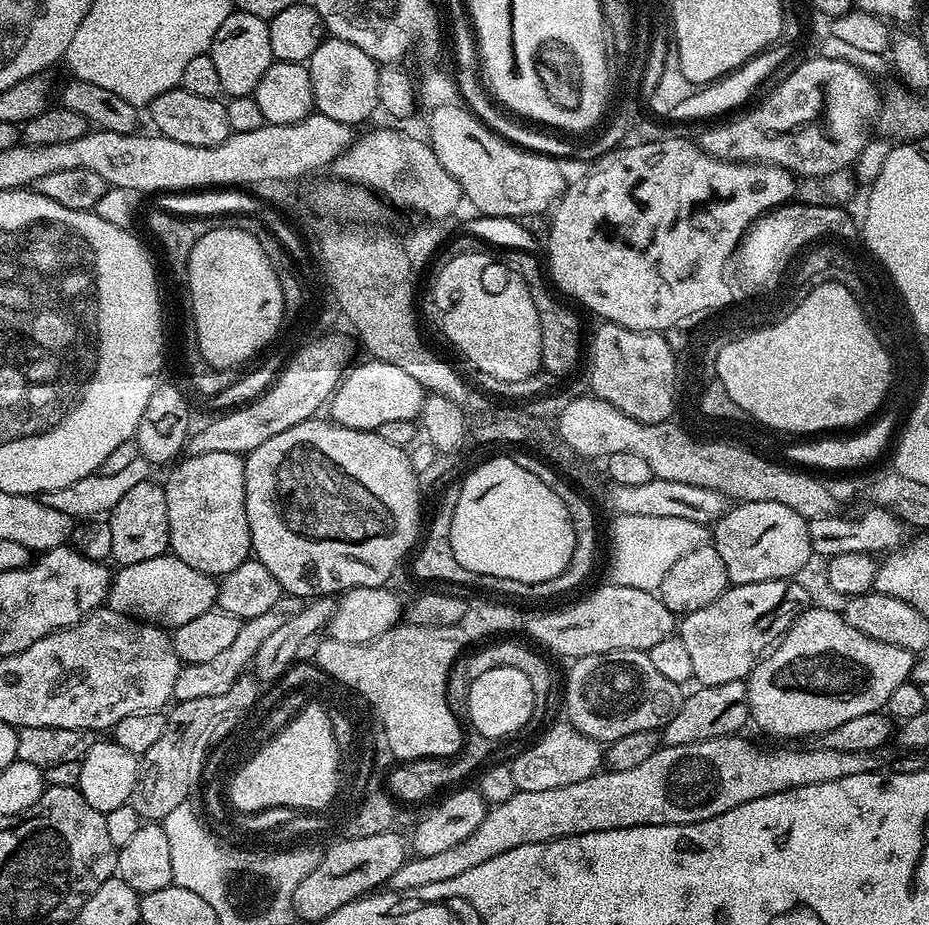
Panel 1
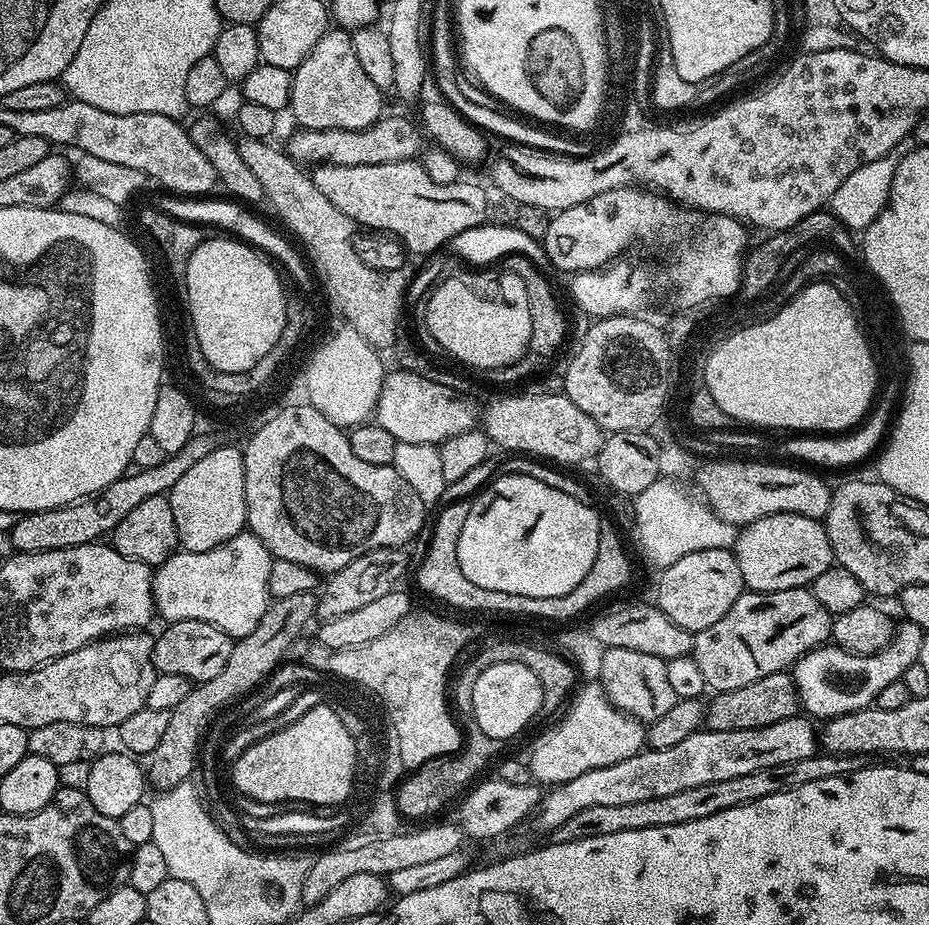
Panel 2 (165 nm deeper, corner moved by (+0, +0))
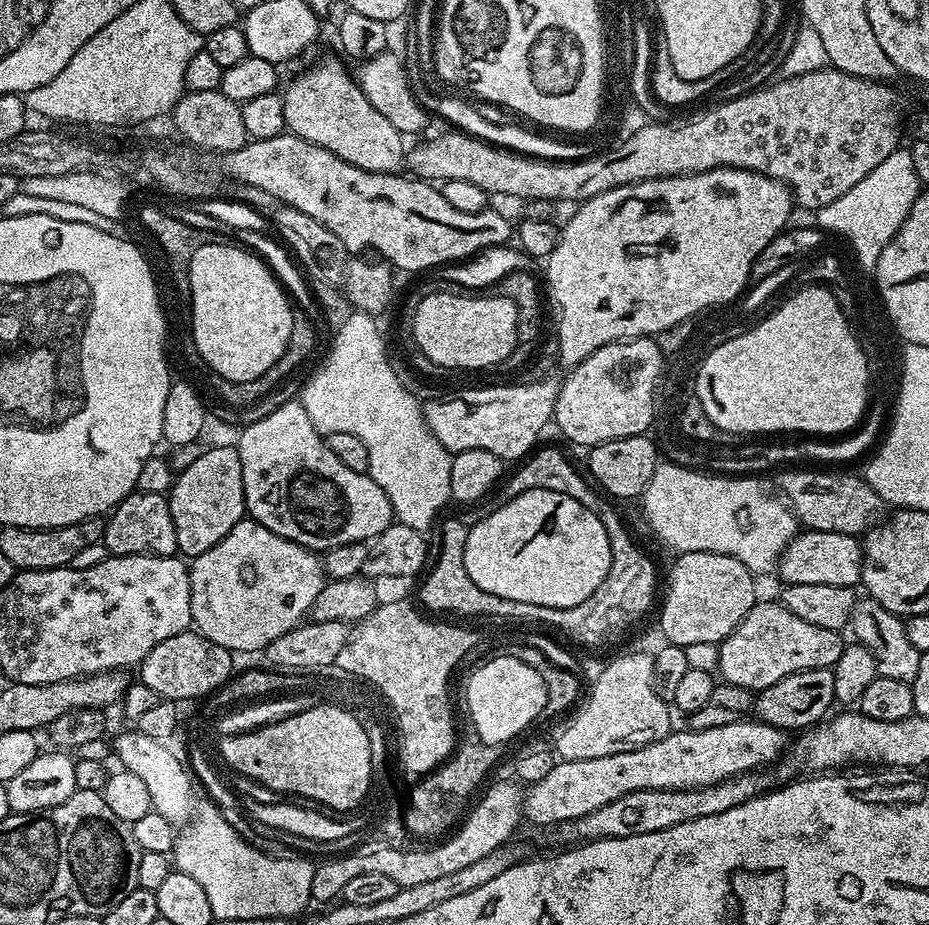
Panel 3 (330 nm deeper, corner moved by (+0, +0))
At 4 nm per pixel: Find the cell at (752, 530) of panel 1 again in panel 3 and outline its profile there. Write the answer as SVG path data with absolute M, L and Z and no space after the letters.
M801 531L788 543L780 555L778 573L784 584L846 586L856 588L861 583L864 550L861 541L850 534Z

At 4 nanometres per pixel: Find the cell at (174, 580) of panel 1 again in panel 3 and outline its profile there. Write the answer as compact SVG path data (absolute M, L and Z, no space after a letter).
M251 518L237 522L222 542L195 557L188 577L195 631L233 654L259 653L274 638L299 628L326 583L317 553L266 530Z

